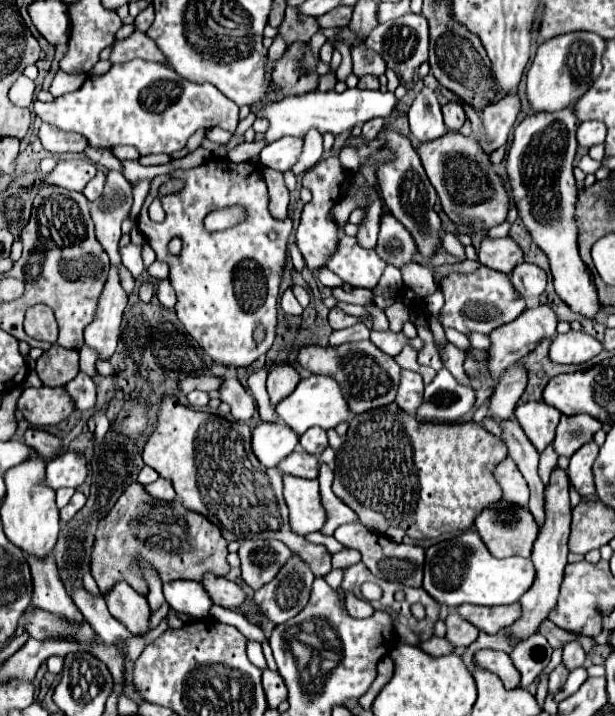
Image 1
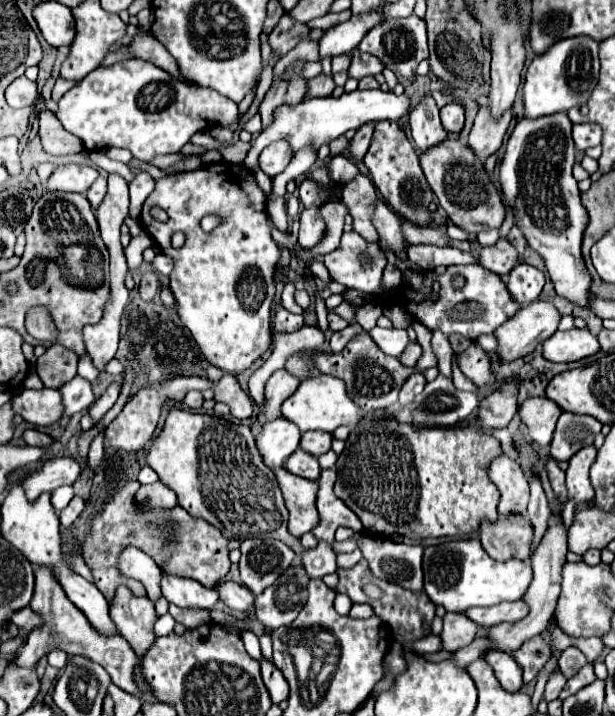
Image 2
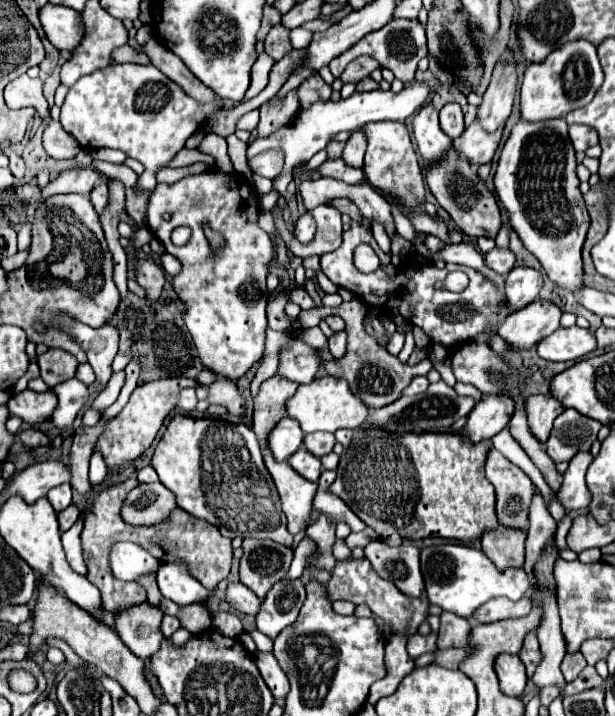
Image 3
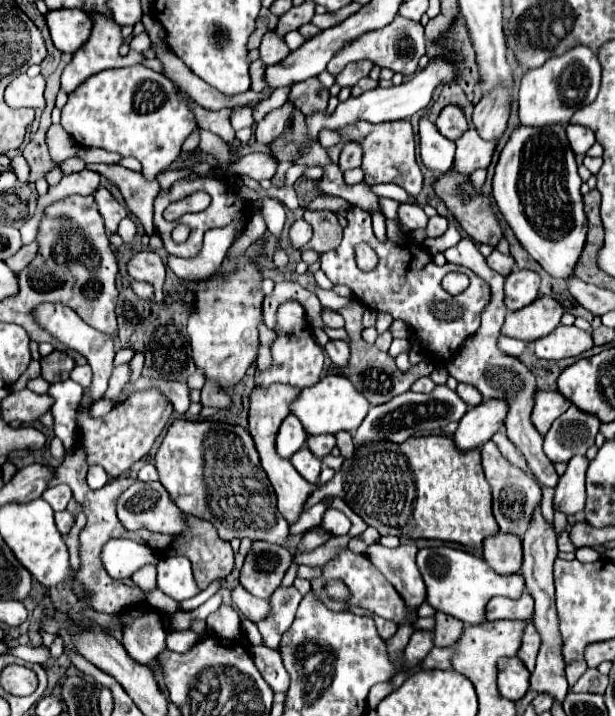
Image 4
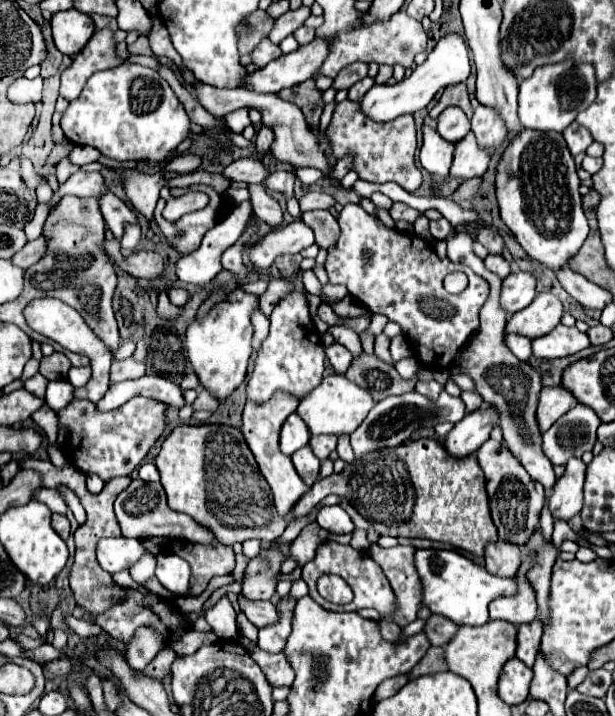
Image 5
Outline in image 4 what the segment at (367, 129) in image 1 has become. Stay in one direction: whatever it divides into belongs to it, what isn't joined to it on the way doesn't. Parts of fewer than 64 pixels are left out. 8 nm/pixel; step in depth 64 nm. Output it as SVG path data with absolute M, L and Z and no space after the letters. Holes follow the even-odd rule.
M346 144L340 154L340 162L338 162L340 170L346 172L350 168L358 168L360 162L362 162L362 148L358 144Z

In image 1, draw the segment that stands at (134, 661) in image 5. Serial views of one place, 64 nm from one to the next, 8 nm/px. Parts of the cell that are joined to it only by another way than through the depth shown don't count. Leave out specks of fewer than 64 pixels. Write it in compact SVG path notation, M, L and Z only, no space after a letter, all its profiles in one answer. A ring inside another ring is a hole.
M118 582L106 596L110 614L120 620L134 636L144 636L148 632L150 608L144 596L132 590L126 582Z

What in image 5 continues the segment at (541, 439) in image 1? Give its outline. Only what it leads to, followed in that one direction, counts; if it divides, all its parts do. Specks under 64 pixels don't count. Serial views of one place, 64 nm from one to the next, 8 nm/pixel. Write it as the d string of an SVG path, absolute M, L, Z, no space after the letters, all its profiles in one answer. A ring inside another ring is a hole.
M550 386L540 392L540 404L538 404L538 424L540 430L546 432L560 416L564 416L568 410L578 406L578 400L570 396L570 392L564 386Z

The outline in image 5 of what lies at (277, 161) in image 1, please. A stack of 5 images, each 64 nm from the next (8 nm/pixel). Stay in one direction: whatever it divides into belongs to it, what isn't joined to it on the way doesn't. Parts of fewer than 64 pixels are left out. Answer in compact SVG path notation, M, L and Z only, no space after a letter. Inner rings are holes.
M242 158L242 160L236 160L230 166L226 166L222 176L228 178L230 182L258 184L258 182L264 180L266 170L264 170L264 164L260 160L256 160L256 158Z

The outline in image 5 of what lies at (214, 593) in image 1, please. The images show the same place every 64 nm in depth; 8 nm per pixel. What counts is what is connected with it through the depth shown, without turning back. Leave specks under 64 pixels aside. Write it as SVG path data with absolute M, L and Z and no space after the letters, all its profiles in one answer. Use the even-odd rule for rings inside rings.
M240 596L240 610L248 616L248 620L256 628L266 628L276 624L276 620L280 620L280 612L272 602L248 602Z

